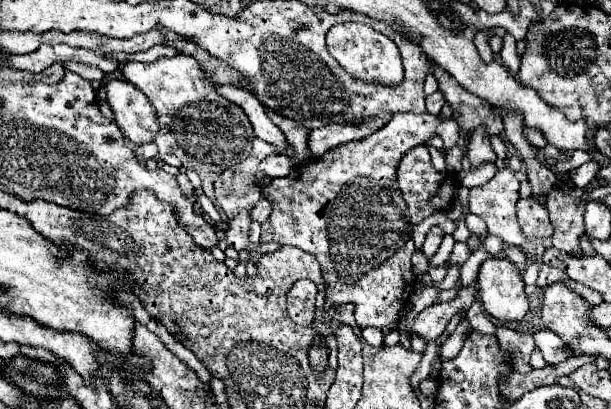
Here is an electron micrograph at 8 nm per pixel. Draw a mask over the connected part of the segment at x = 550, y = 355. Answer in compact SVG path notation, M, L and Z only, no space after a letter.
M541 329L535 333L535 347L541 351L545 361L551 363L561 363L573 355L573 349L549 329Z

